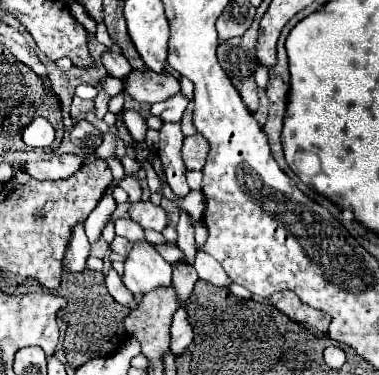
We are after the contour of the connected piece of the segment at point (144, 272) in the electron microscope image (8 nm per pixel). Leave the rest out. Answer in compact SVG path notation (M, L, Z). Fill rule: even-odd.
M133 242L121 278L133 294L147 294L157 286L171 284L171 264L149 242Z

